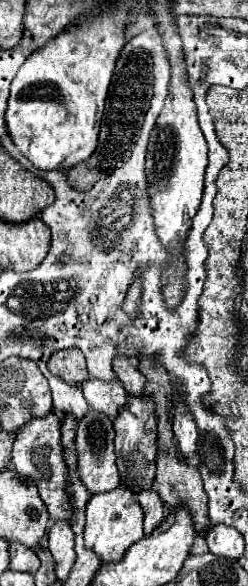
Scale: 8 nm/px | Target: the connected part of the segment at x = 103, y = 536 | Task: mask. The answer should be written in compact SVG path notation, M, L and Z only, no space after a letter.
M123 485L109 493L97 493L91 495L87 503L87 523L85 523L85 547L89 547L93 553L97 553L103 563L109 561L121 561L125 551L139 541L143 533L143 509L135 501L135 495L129 493Z

